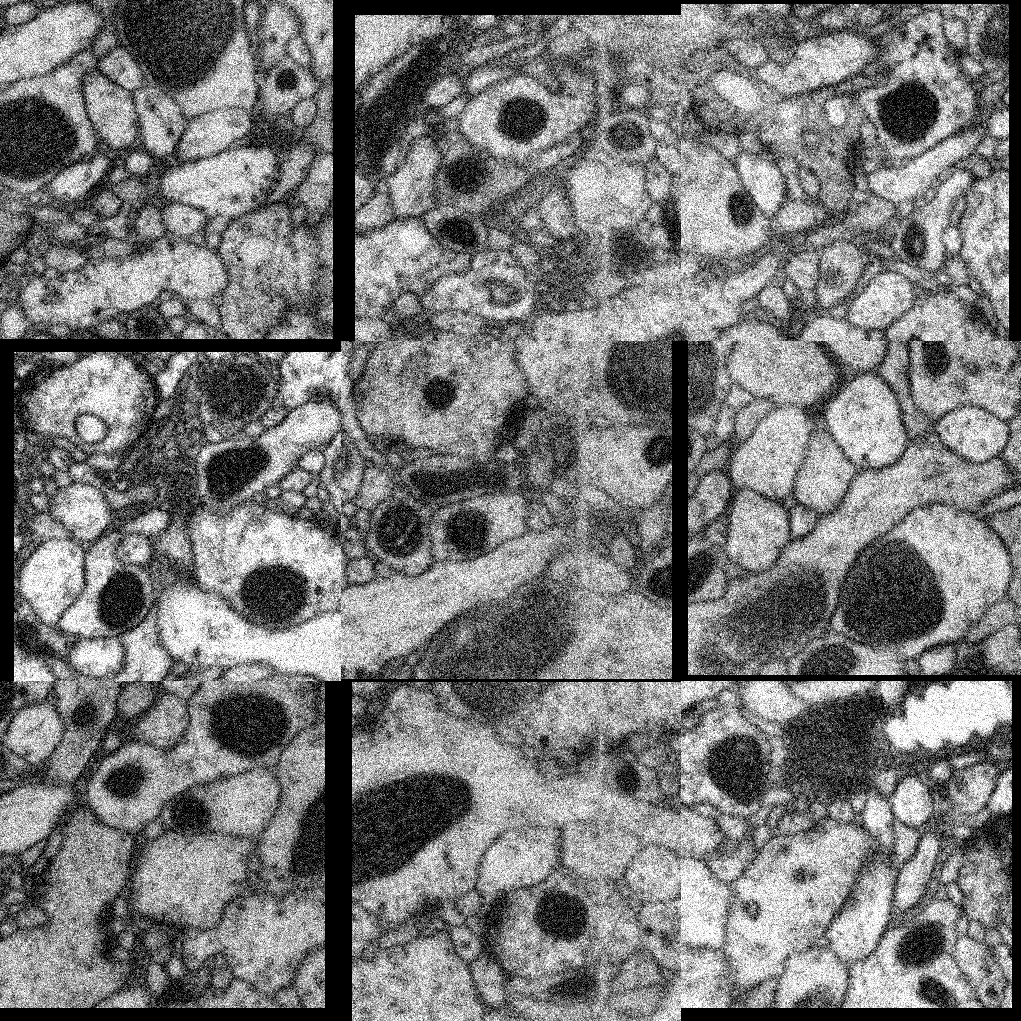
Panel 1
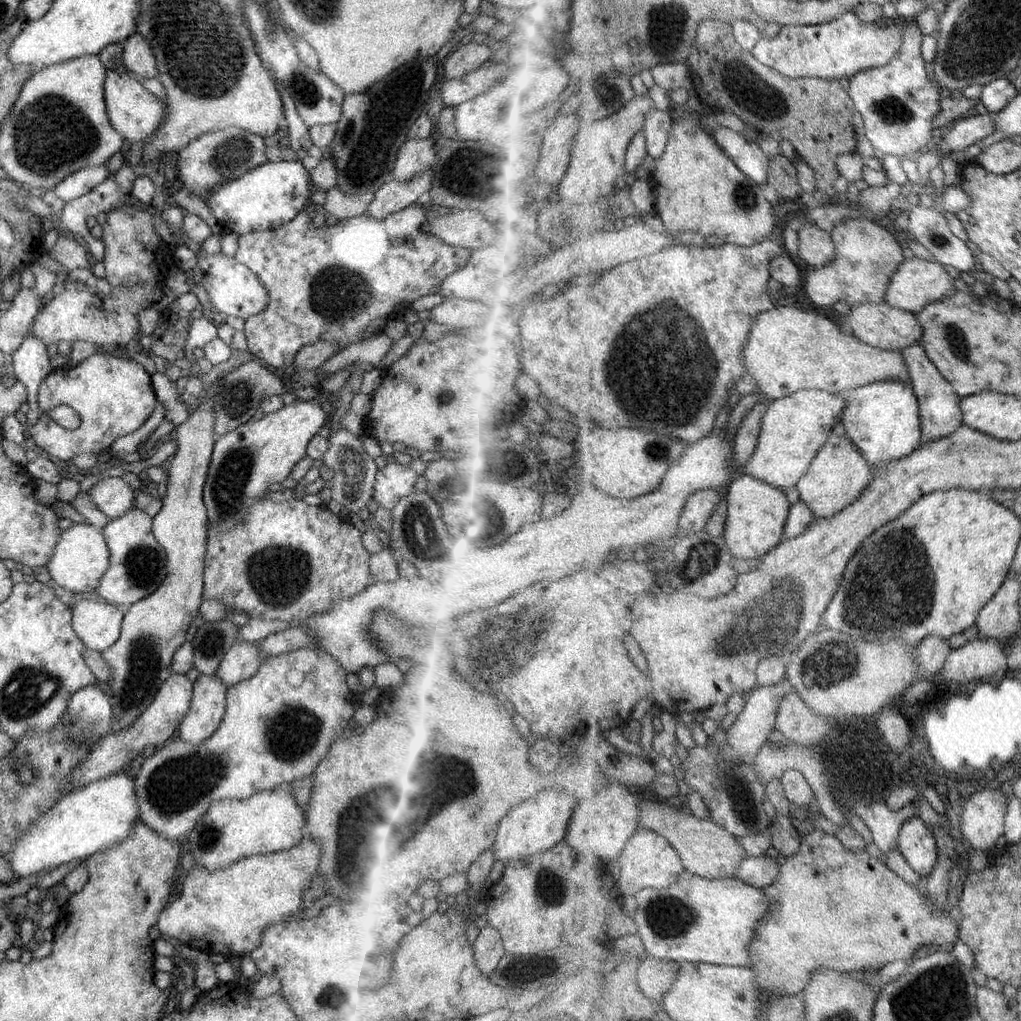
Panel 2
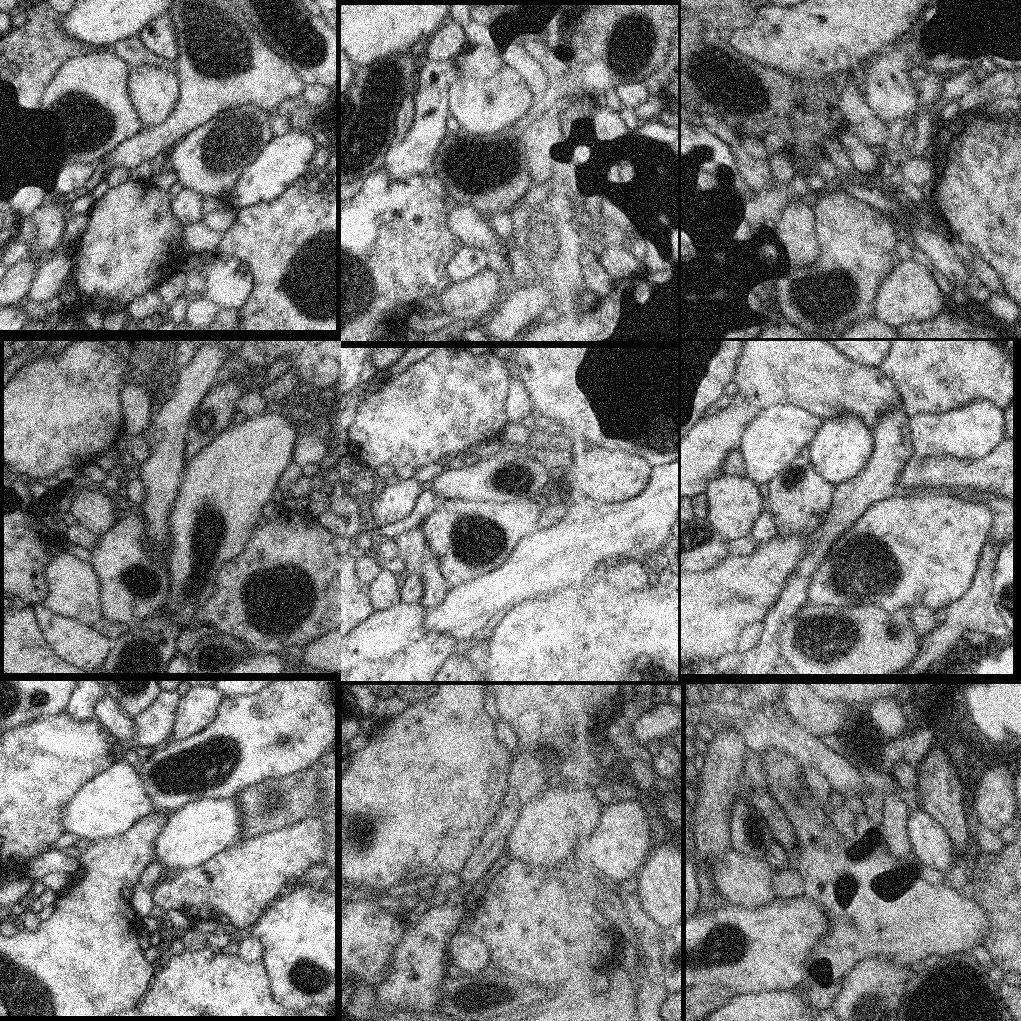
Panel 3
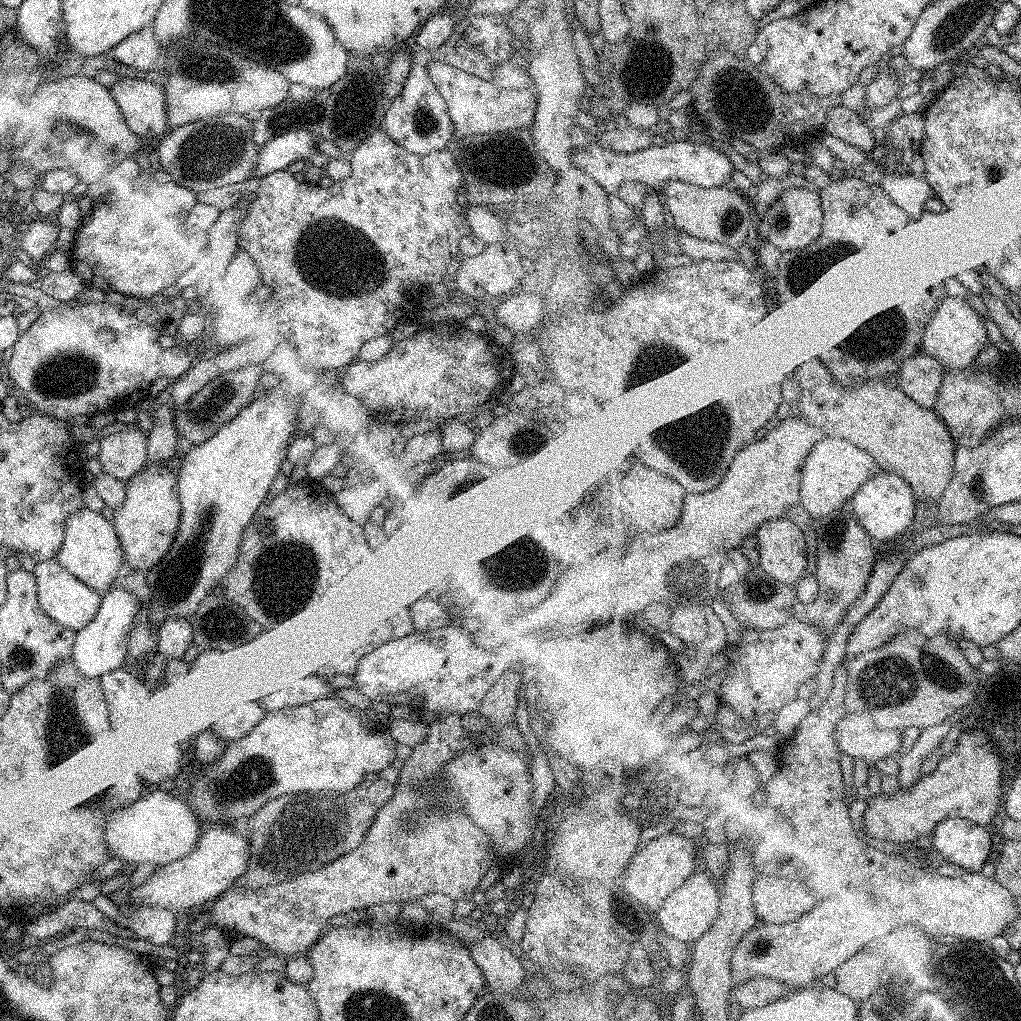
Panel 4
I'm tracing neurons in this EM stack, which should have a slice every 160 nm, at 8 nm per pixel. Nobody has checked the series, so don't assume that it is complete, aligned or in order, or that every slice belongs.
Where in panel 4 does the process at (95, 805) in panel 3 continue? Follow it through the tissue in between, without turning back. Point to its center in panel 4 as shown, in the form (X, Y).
(158, 829)

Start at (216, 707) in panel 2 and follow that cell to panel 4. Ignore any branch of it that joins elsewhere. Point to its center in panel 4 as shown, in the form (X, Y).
(234, 715)

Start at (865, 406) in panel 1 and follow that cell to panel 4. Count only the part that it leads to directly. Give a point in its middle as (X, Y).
(886, 505)

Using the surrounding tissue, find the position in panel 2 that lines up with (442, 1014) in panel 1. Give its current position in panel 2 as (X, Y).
(446, 998)

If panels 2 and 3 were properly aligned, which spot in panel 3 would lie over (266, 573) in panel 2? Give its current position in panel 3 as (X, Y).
(257, 591)

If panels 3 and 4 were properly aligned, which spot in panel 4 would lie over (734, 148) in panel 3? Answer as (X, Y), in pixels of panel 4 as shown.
(745, 156)

